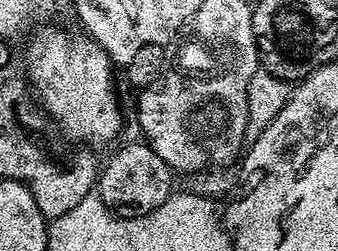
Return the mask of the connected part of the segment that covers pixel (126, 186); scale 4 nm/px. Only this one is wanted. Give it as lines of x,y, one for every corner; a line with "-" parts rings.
127,144
119,148
111,156
107,165
102,165
97,176
97,191
99,197
105,202
109,210
113,210
118,216
144,216
161,202
165,202
171,196
173,185
173,173
170,166
152,150
150,144

